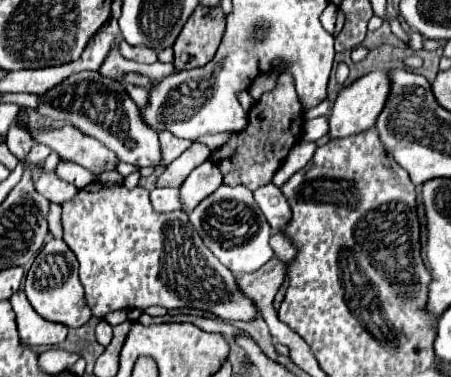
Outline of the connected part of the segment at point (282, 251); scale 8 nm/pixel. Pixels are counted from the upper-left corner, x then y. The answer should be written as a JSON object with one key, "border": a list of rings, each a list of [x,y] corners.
{"border":[[[277,232],[271,236],[271,248],[275,256],[283,262],[289,262],[289,258],[297,256],[297,248],[293,248],[293,242],[283,232]]]}

